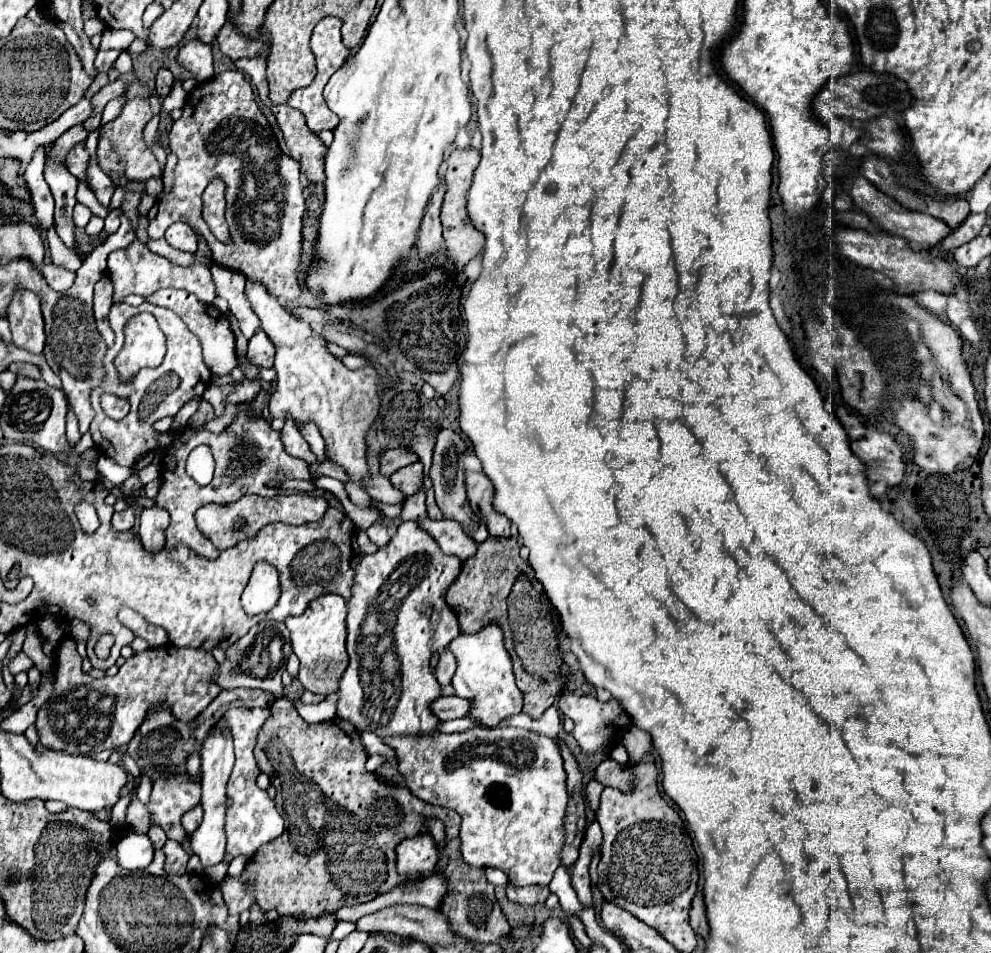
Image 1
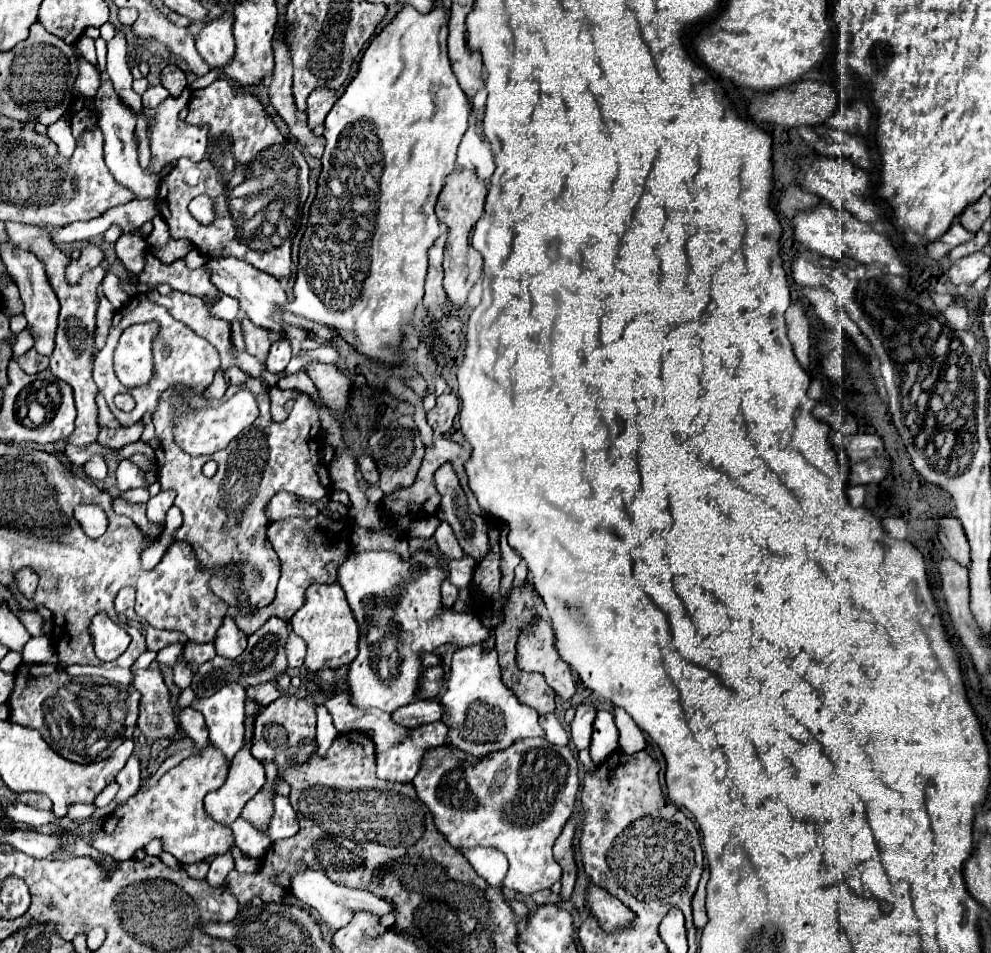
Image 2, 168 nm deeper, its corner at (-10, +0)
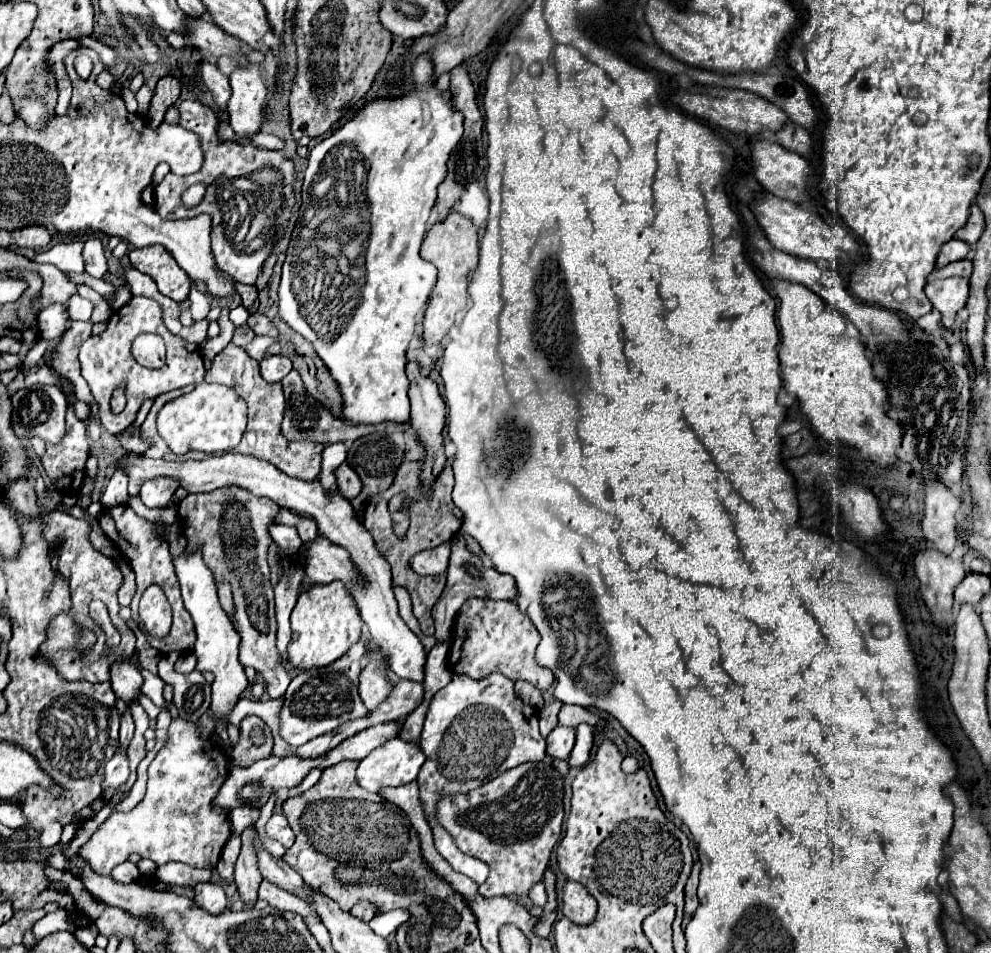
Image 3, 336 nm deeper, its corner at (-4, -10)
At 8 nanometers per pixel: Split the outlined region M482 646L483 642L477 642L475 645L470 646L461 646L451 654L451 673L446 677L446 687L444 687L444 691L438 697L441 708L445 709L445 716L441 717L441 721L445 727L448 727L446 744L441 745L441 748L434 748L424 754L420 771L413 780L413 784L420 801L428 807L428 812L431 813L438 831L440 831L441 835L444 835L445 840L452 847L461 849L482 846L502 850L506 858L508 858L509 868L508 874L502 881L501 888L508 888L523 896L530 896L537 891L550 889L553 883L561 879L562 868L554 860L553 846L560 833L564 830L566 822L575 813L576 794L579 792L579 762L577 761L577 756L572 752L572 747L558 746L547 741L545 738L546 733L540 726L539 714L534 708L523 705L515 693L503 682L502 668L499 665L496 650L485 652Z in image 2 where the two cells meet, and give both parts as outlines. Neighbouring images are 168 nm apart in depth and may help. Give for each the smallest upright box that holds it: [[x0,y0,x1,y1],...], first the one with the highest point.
[[438,642,546,760],[413,738,579,896]]

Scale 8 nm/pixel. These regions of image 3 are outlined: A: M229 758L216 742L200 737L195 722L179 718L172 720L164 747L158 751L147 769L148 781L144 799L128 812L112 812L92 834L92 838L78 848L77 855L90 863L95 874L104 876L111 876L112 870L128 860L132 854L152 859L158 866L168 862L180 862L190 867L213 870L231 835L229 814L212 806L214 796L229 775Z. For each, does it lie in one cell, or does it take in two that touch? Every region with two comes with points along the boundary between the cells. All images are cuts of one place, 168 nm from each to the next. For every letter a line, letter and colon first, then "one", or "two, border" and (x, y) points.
A: one

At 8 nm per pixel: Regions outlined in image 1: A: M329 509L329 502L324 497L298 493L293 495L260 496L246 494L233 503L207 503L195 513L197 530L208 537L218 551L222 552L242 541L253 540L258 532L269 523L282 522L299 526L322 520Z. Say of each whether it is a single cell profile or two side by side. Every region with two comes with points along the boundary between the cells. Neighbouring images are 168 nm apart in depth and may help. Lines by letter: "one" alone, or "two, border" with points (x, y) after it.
A: one

